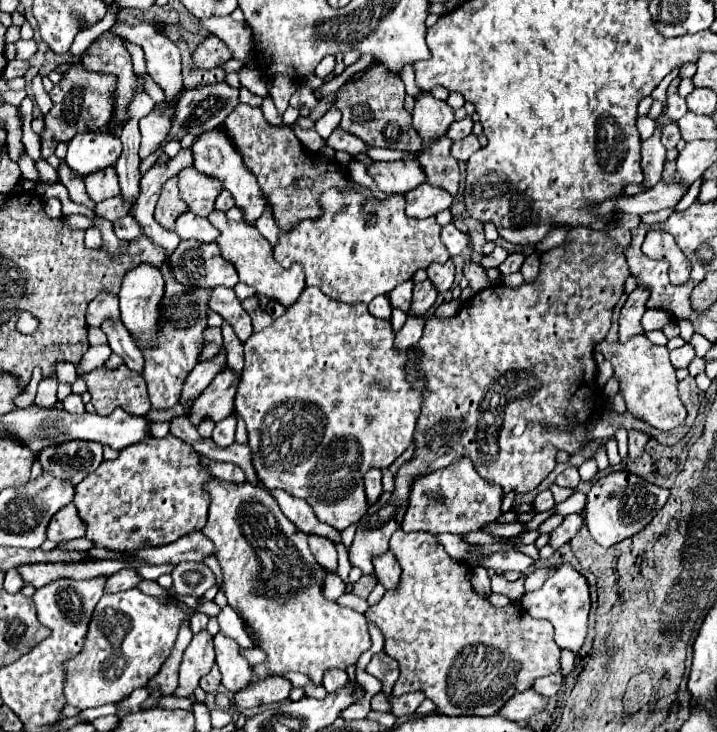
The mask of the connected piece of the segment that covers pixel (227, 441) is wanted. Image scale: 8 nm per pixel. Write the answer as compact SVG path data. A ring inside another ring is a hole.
M229 415L227 419L223 419L223 421L219 421L217 425L215 425L215 429L213 429L213 441L217 443L217 445L221 445L221 447L227 447L227 445L231 445L235 439L235 427L237 427L237 417L235 415Z

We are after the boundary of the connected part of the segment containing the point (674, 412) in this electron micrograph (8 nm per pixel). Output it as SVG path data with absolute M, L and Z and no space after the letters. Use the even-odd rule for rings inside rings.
M639 335L633 337L629 343L607 343L603 340L594 349L603 353L603 357L613 365L615 377L619 379L619 393L627 401L627 411L631 411L635 417L645 419L649 425L665 431L683 423L687 413L677 395L675 367L669 361L667 347L653 345L645 335Z

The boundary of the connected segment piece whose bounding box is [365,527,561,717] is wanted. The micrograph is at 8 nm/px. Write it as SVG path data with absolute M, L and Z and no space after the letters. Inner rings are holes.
M401 527L393 533L389 551L397 557L403 573L401 587L365 611L365 619L375 623L385 637L385 651L399 661L401 675L393 687L393 695L423 691L443 715L495 715L503 703L519 691L533 685L537 677L559 673L559 647L553 639L553 625L527 615L521 605L493 607L471 587L471 567L447 555L443 545L431 533L405 533Z

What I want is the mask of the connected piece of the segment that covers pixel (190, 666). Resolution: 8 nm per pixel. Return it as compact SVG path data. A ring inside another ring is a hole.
M199 631L193 635L193 641L185 649L179 665L179 689L175 695L191 697L195 687L199 685L199 679L207 673L207 669L211 669L211 665L215 663L211 641L213 637L207 631Z

